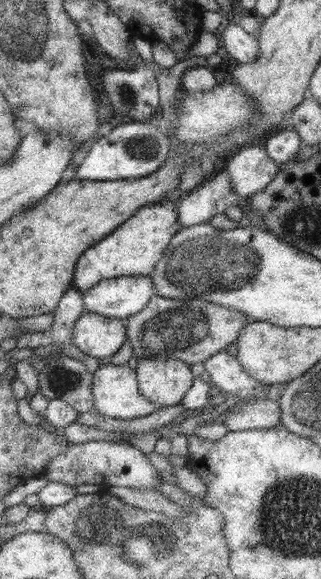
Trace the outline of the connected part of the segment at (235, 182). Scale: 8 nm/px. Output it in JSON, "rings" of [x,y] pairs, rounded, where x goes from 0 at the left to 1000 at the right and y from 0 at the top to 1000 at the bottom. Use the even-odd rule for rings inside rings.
{"rings":[[[757,252],[701,276],[723,325],[760,342],[810,332],[860,304],[872,283],[835,269],[826,256]]]}

